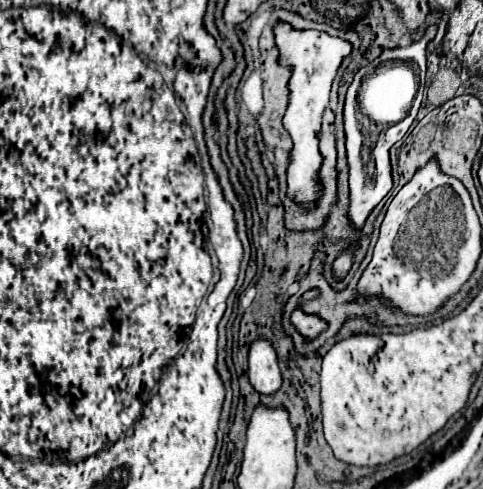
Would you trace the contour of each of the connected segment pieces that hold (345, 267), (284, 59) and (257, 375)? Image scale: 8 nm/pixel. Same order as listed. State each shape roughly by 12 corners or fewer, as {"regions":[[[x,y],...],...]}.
{"regions":[[[340,254],[334,260],[336,278],[346,276],[352,266],[352,254]],[[294,30],[274,40],[292,70],[284,128],[294,146],[288,198],[322,198],[318,134],[348,40]],[[270,342],[250,346],[248,378],[256,392],[280,390],[282,374]]]}

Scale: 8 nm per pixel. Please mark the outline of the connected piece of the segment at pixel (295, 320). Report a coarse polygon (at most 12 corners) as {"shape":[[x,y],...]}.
{"shape":[[300,306],[290,322],[304,336],[314,340],[328,328],[318,314],[306,314]]}

